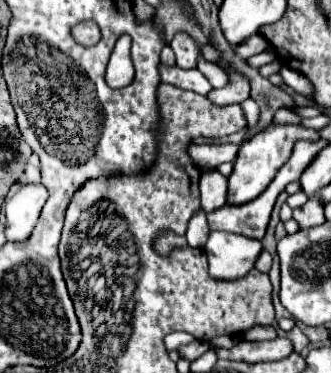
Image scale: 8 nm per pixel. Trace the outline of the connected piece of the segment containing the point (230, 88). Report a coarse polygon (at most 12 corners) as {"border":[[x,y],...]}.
{"border":[[241,73],[229,75],[229,85],[213,89],[215,105],[243,103],[250,97],[249,81]]}

